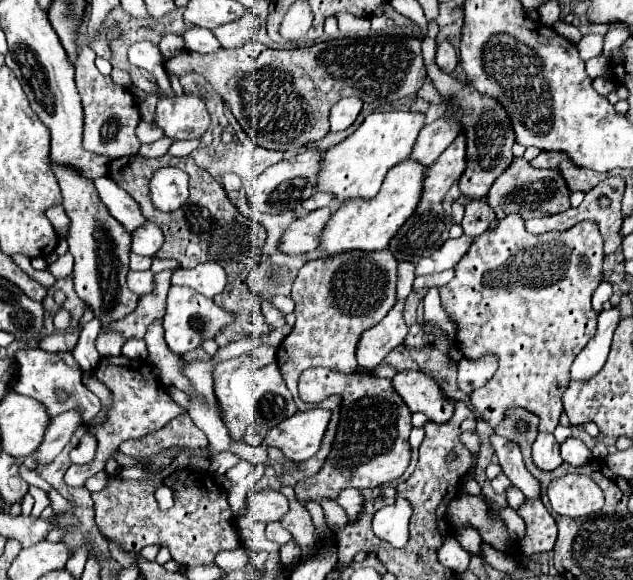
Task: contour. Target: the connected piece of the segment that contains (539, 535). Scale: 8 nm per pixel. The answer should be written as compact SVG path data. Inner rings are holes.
M541 498L527 500L519 508L519 516L527 524L525 540L519 542L521 552L531 556L535 552L553 550L553 544L555 544L555 538L557 538L557 528L555 528L553 516L547 512L547 508L541 502Z

